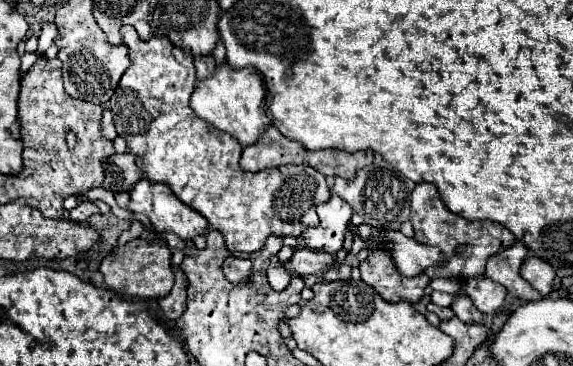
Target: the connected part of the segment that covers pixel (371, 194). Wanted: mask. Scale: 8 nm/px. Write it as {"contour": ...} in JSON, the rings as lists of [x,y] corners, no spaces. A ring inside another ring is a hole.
{"contour":[[[373,163],[363,167],[355,181],[347,181],[341,177],[335,177],[333,193],[339,195],[343,201],[347,201],[353,209],[353,213],[361,215],[365,223],[373,225],[375,229],[399,229],[401,223],[409,219],[409,207],[411,207],[411,193],[415,189],[415,183],[401,175],[391,163]]]}

